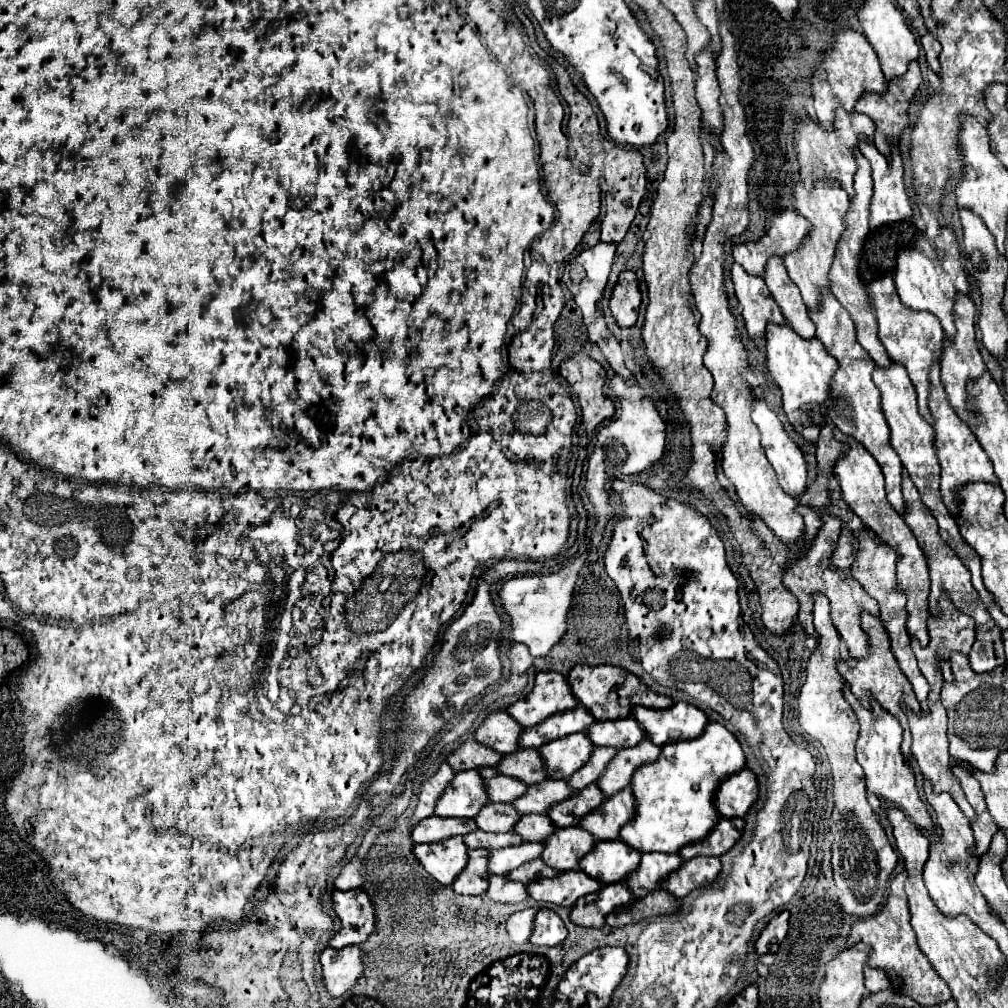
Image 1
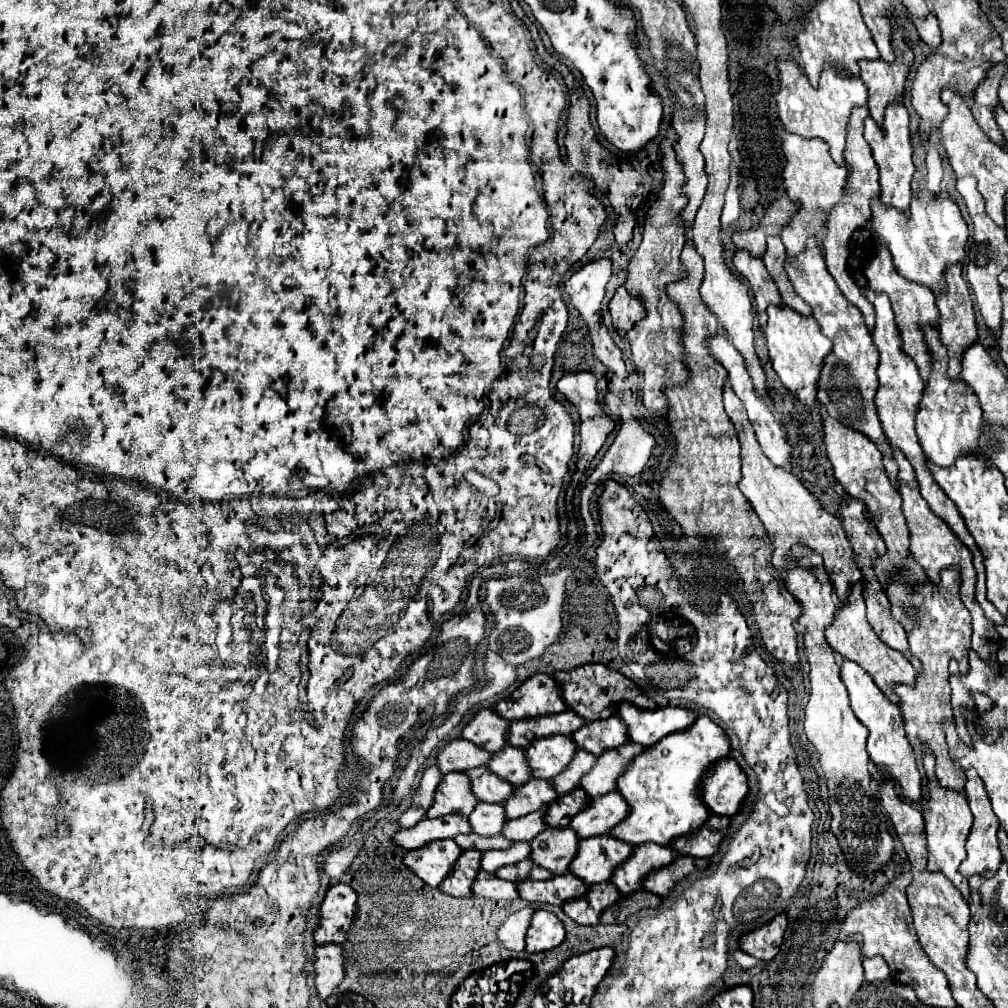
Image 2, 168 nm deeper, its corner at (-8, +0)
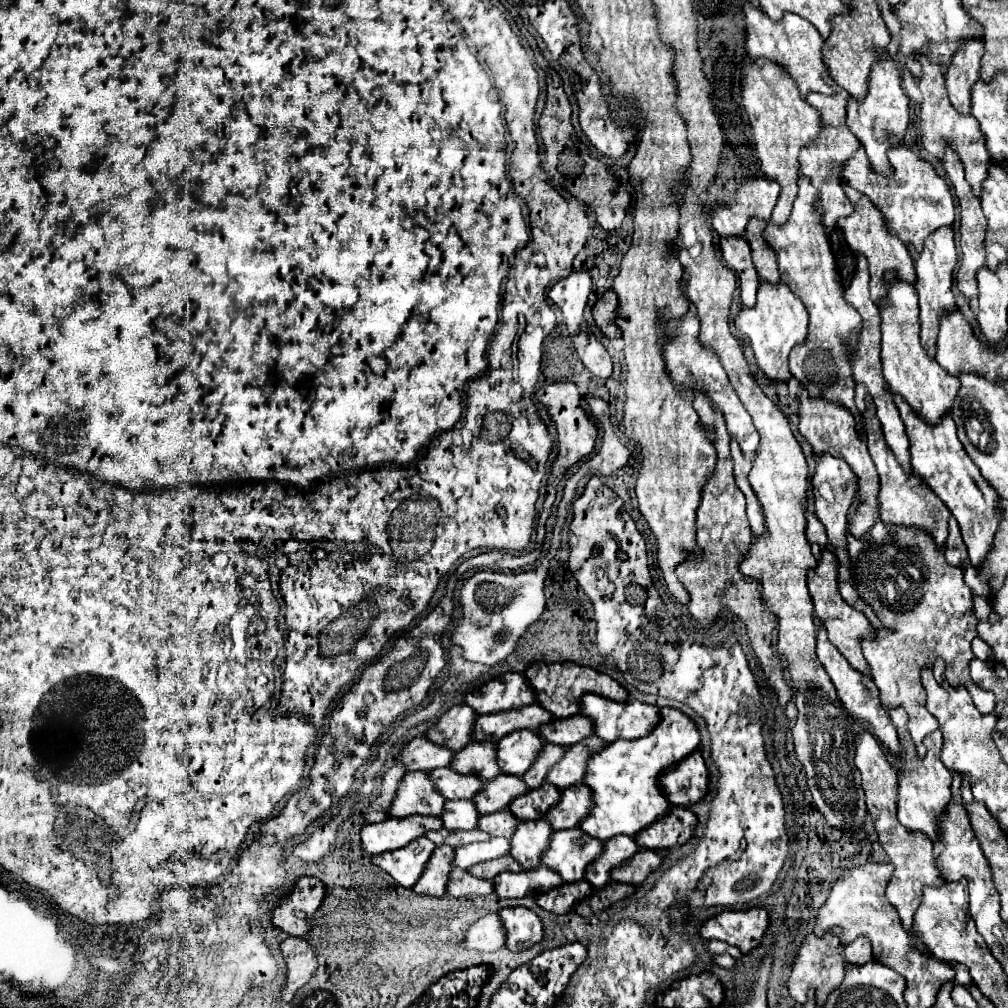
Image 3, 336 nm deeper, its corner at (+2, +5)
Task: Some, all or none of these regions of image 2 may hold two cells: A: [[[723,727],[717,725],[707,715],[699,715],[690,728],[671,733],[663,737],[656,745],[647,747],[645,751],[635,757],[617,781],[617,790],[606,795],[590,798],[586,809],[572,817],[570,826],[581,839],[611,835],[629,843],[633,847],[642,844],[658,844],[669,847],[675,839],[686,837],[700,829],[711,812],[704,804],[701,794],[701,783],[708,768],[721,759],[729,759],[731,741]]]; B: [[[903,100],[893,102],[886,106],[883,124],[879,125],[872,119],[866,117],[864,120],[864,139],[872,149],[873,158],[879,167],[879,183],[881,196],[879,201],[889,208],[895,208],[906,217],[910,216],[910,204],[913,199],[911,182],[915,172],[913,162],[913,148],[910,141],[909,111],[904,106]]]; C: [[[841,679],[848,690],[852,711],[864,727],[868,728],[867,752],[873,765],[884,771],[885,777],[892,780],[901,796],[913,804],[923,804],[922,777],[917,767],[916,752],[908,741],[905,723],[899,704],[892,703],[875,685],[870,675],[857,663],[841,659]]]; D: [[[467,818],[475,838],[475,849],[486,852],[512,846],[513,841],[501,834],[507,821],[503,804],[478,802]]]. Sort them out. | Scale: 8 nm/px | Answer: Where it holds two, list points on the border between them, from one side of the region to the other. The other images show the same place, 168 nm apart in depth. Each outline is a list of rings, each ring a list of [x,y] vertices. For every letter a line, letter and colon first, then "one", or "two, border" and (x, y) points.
A: two, border (617, 789), (630, 807), (628, 814), (609, 833)
B: one
C: one
D: two, border (473, 834), (481, 836), (500, 834)

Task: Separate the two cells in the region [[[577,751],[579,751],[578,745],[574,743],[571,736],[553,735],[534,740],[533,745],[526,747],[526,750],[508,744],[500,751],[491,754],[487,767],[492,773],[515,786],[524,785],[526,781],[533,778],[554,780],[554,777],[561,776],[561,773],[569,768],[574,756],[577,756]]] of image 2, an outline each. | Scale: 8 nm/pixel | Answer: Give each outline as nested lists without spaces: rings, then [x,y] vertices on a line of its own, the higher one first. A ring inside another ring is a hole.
[[[553,735],[534,740],[526,747],[526,756],[533,778],[554,780],[569,768],[579,751],[571,736]]]
[[[509,744],[491,754],[487,767],[492,770],[492,773],[515,786],[524,785],[526,781],[533,779],[526,750],[511,747]]]

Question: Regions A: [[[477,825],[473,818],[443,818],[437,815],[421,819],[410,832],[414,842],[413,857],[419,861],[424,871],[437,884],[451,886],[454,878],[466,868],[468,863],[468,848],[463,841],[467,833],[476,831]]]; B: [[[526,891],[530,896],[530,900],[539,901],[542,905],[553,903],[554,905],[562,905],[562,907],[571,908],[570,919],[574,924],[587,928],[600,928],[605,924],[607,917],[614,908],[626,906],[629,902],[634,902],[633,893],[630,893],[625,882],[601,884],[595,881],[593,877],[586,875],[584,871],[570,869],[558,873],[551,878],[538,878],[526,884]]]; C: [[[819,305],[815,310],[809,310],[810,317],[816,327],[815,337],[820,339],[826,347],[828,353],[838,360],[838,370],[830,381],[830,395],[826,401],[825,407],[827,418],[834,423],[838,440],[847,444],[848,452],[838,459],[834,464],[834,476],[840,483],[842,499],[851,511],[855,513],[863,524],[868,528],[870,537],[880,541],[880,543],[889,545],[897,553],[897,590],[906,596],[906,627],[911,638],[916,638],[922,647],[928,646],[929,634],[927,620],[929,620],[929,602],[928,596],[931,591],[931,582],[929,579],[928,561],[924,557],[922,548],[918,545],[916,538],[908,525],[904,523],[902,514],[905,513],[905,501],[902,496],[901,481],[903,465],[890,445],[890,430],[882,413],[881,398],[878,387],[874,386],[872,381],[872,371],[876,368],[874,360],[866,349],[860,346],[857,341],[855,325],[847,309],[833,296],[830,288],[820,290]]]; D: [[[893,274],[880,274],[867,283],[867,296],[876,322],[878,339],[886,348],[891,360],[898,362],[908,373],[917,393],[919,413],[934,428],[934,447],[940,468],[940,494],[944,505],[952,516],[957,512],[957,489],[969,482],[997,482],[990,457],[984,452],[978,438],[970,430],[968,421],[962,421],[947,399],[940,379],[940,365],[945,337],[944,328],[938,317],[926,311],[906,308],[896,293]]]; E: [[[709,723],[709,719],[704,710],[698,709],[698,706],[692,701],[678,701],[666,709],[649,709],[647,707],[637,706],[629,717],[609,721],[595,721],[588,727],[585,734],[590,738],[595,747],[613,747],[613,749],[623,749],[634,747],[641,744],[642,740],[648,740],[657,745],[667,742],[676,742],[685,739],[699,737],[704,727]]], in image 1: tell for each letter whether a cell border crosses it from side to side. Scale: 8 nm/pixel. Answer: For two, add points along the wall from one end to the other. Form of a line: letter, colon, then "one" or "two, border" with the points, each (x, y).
A: two, border (461, 836), (457, 834), (436, 842), (415, 844)
B: two, border (601, 884), (600, 888), (595, 892), (589, 892), (581, 896), (571, 908)
C: two, border (840, 434), (849, 435), (857, 440), (875, 458), (882, 471), (886, 499), (901, 514)
D: two, border (938, 364), (928, 371), (927, 406), (934, 419), (933, 423)
E: two, border (630, 716), (644, 730), (646, 739)

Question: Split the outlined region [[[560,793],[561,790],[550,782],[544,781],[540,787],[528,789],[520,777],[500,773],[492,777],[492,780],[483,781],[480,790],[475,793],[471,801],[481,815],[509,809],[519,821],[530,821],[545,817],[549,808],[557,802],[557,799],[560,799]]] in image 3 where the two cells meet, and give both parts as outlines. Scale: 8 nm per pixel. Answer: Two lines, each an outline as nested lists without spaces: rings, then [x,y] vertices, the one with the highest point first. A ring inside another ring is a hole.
[[[500,773],[492,777],[492,780],[483,781],[480,790],[471,801],[481,815],[492,814],[508,809],[512,800],[526,792],[528,787],[520,777]]]
[[[544,781],[540,787],[528,789],[524,795],[517,796],[508,805],[508,809],[519,821],[539,820],[560,799],[560,793],[561,790],[554,784]]]

